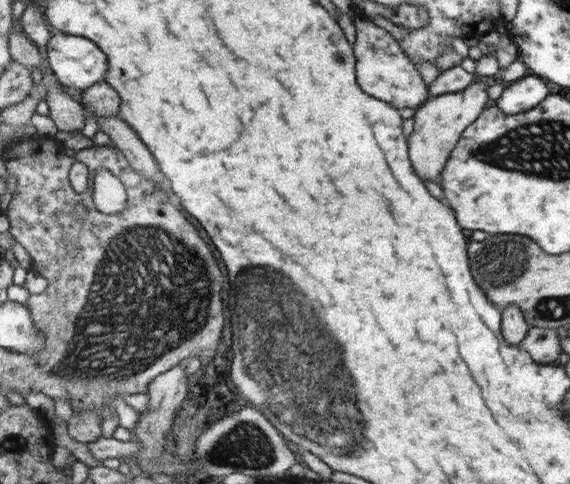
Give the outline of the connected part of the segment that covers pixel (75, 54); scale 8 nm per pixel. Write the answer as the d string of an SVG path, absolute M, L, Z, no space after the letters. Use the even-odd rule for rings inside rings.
M56 32L47 45L51 75L63 86L86 89L104 82L110 69L108 56L98 47L98 44L84 36Z

